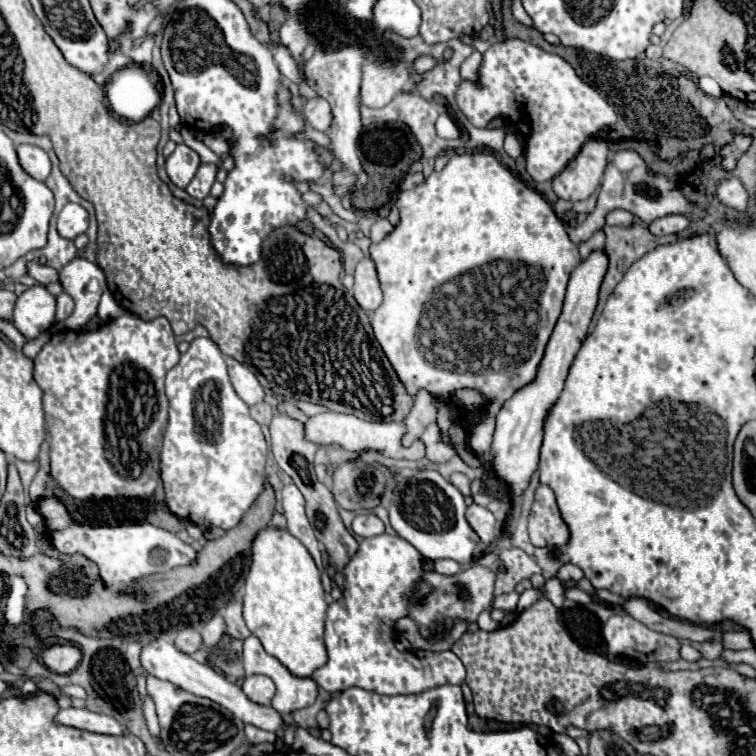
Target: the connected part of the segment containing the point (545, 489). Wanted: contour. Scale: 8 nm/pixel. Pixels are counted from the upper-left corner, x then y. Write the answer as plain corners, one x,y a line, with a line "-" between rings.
540,484
528,518
528,530
534,546
560,548
568,544
570,530
560,516
556,496
550,486

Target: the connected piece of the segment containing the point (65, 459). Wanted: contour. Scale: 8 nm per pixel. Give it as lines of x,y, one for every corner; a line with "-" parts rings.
122,314
94,332
62,330
54,334
34,358
34,380
44,392
50,430
52,478
72,498
150,498
160,468
160,442
168,426
168,398
164,378
180,362
176,338
164,316
146,322

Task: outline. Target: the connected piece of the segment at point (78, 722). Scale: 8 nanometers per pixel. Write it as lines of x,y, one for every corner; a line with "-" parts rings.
80,708
60,710
56,716
56,722
64,724
64,726
74,726
80,730
96,732
96,734
110,734
110,736
126,734
126,726
120,724
116,718
98,714
98,712
90,712
90,710
80,710

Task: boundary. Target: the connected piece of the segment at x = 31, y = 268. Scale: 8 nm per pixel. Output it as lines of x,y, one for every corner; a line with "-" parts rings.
30,262
28,264
28,274
34,276
40,284
50,284
50,282
58,282
58,270
50,268
50,266
42,266
38,262

